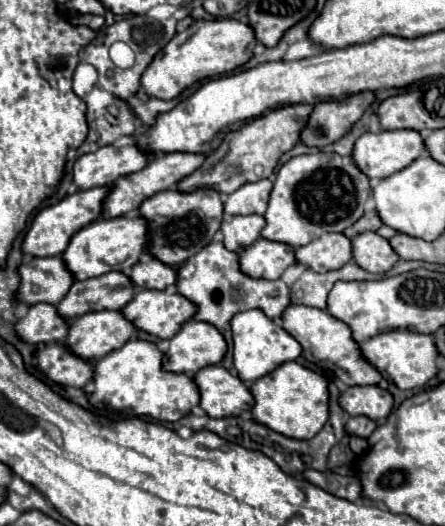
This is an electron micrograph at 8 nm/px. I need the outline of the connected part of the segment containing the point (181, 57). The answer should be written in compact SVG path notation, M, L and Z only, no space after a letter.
M202 19L194 21L186 31L178 33L166 47L156 55L150 67L142 75L142 89L150 97L174 99L196 81L226 75L246 65L254 55L254 29L238 19Z

